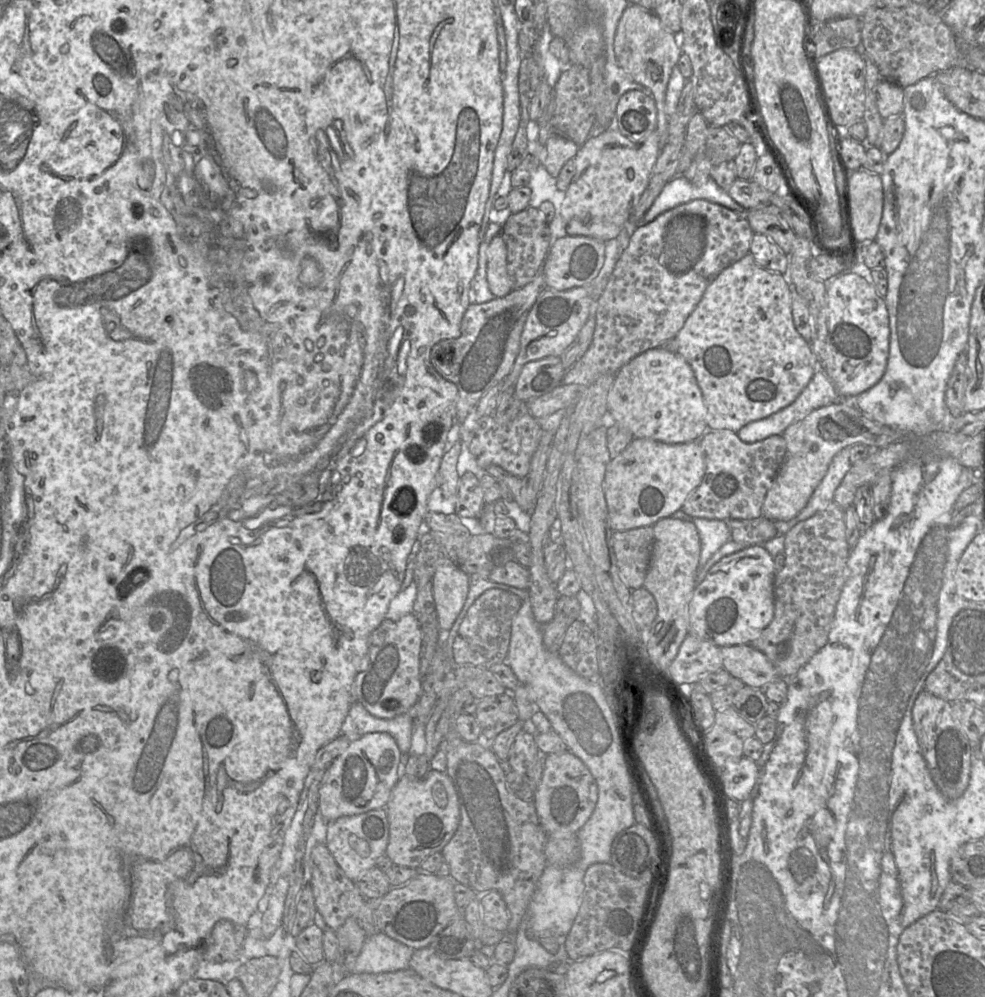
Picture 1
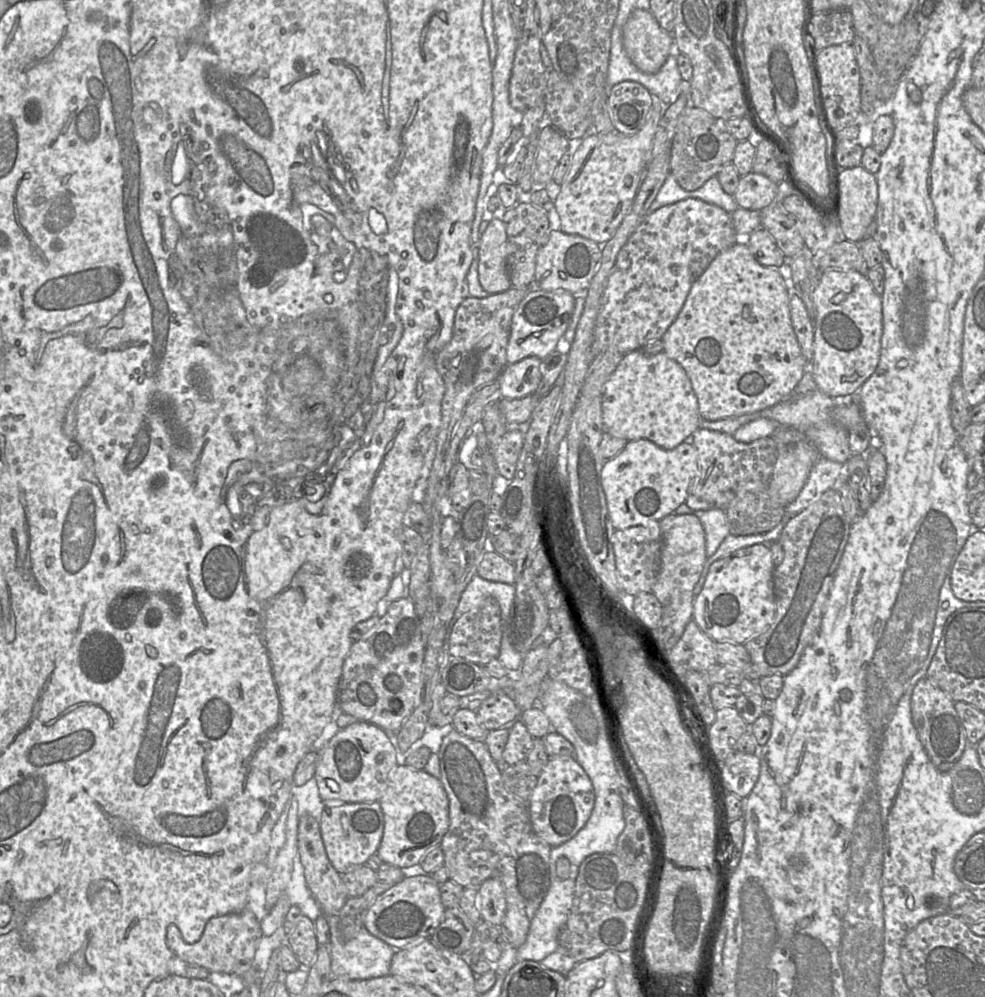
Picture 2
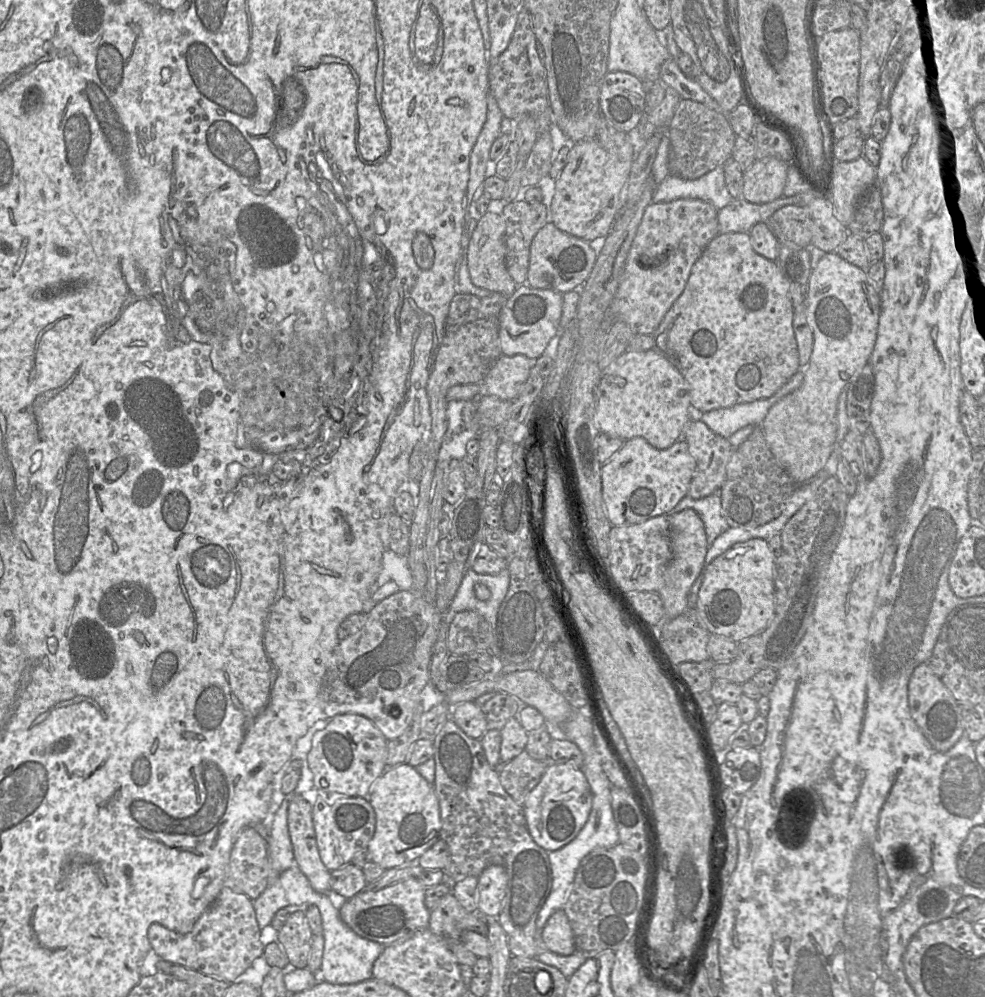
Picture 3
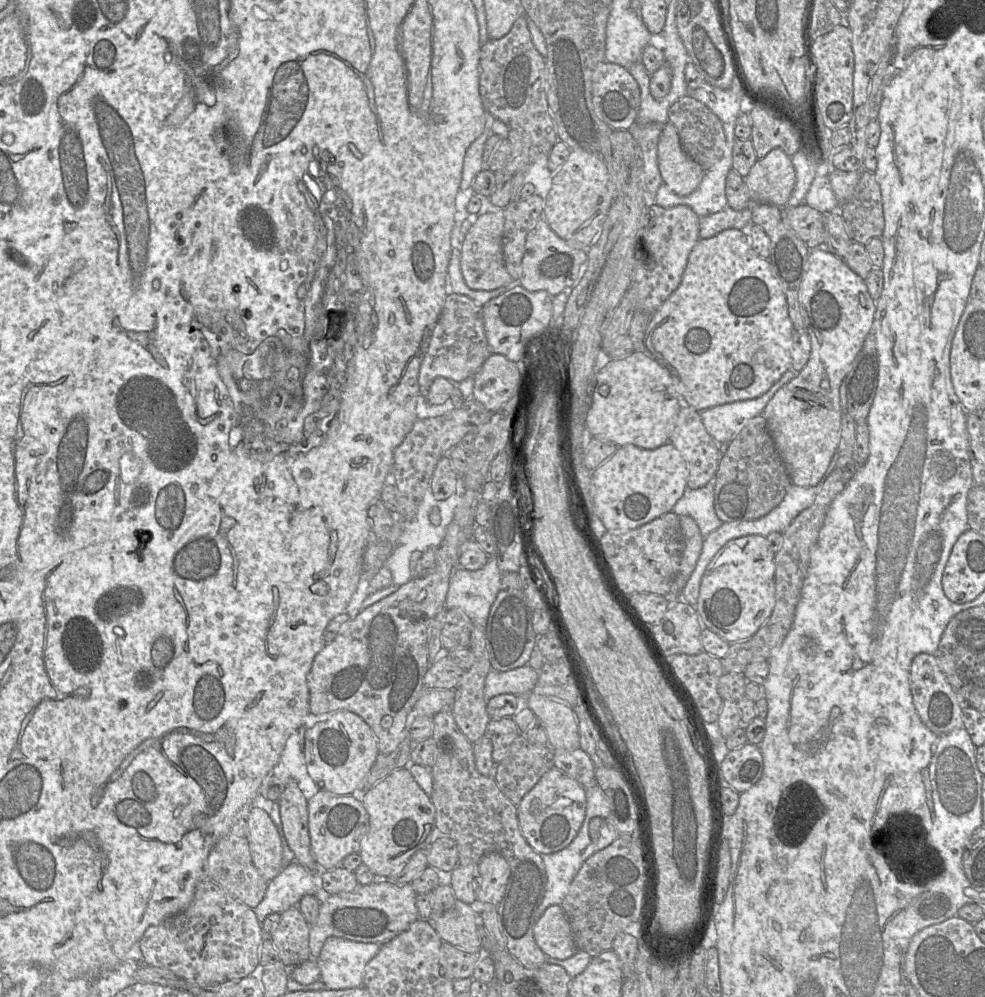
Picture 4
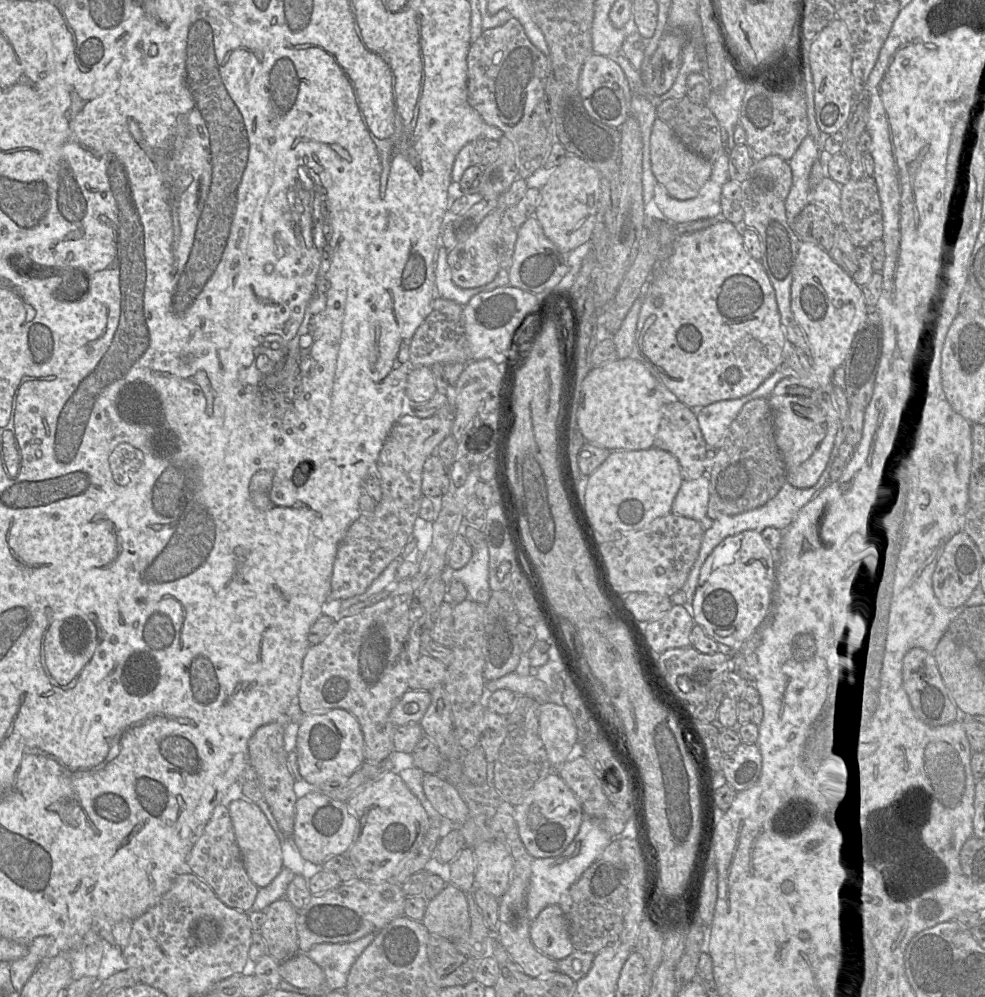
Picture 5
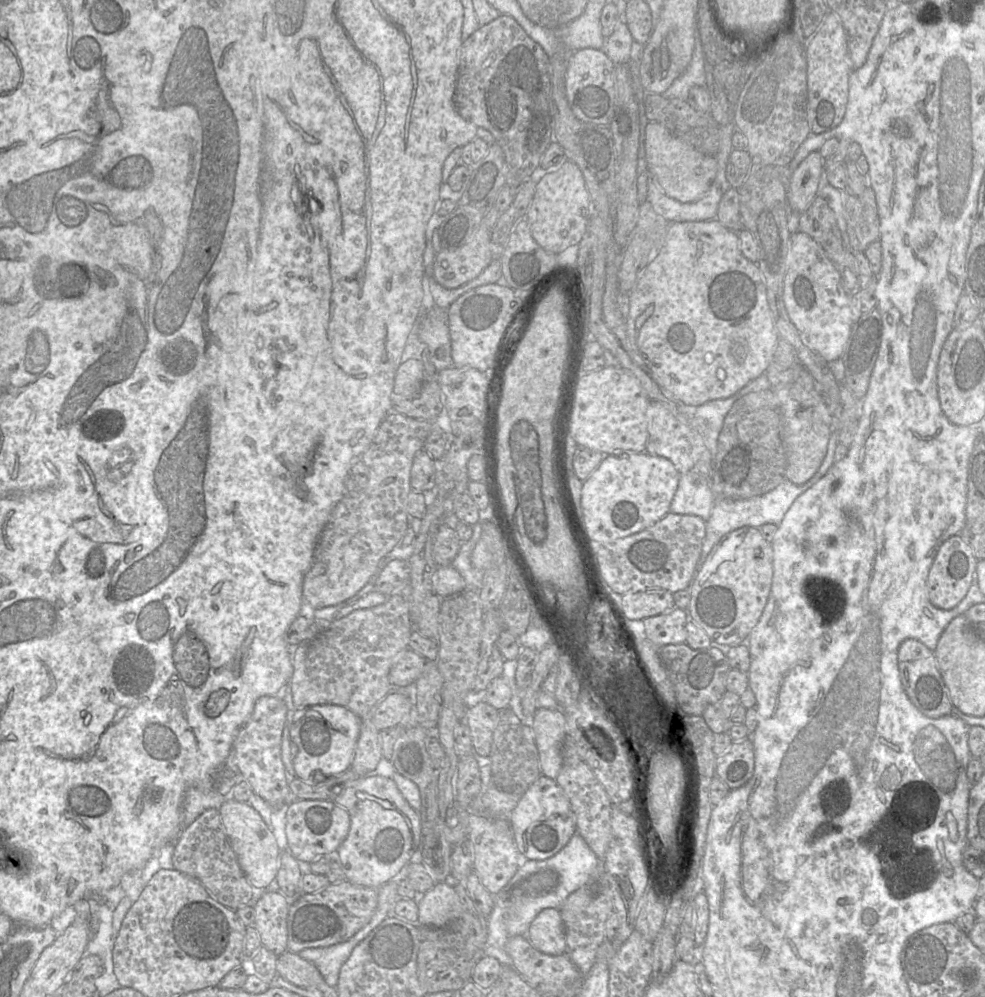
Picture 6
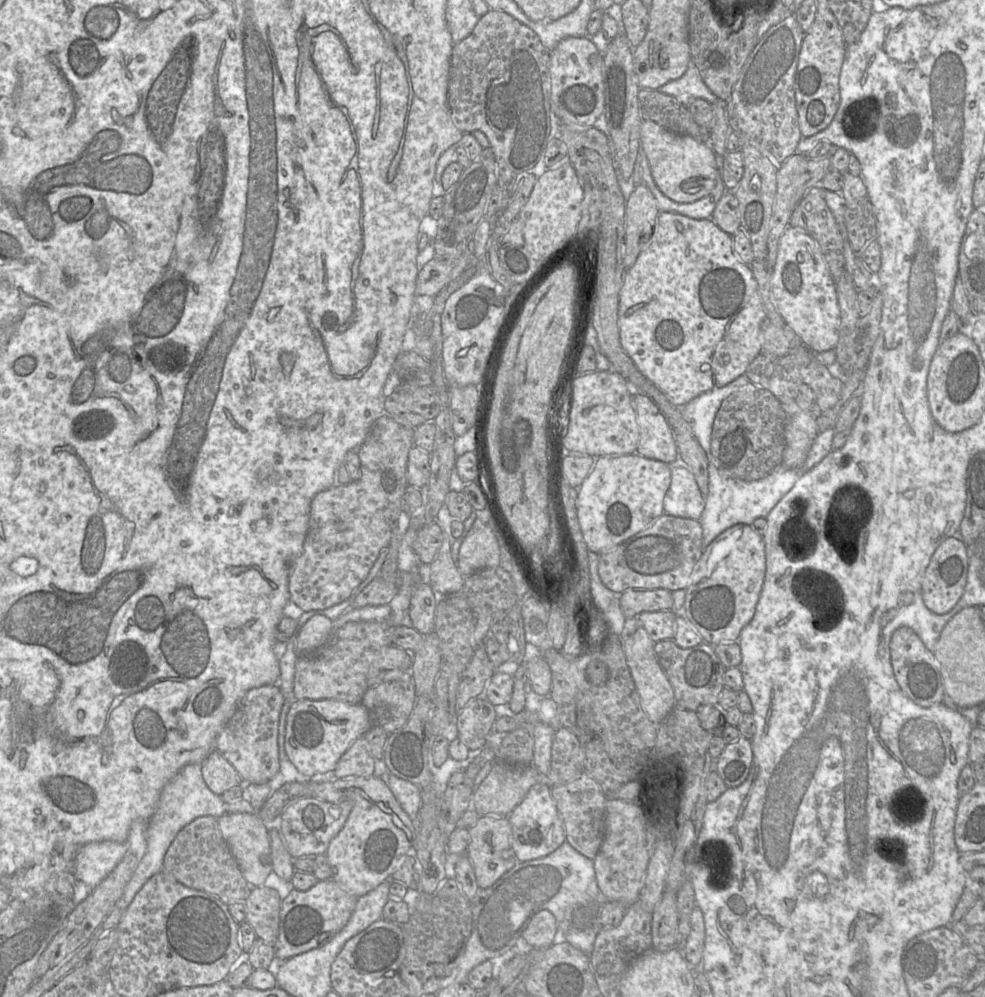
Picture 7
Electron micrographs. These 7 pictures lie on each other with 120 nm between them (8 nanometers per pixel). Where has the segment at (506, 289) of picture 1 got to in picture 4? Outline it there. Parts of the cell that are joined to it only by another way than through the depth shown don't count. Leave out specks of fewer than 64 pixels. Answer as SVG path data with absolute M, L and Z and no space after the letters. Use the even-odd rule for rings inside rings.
M503 209L479 215L461 245L460 267L466 285L472 290L494 290L514 281L505 268L502 251Z

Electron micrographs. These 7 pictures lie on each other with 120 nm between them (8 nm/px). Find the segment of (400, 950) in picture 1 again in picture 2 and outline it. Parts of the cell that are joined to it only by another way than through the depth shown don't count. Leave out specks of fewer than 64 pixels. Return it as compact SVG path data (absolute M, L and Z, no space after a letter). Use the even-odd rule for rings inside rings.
M339 915L326 916L330 930L331 972L334 977L365 980L390 974L392 957L396 950L373 936L364 927L350 940L344 940L340 932Z

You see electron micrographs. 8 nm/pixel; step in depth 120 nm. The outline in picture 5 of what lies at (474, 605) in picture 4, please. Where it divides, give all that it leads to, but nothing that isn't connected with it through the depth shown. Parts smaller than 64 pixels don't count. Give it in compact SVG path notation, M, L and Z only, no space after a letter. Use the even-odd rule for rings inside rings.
M485 538L472 547L473 555L464 567L457 570L447 568L447 580L463 583L467 589L467 598L487 604L492 591L488 580L489 553Z

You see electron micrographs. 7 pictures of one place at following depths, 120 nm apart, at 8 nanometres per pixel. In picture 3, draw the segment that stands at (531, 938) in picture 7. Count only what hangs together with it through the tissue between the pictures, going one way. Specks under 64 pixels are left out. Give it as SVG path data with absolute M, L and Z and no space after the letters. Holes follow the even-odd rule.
M564 909L557 910L547 920L541 931L544 948L568 956L576 950L575 936Z

